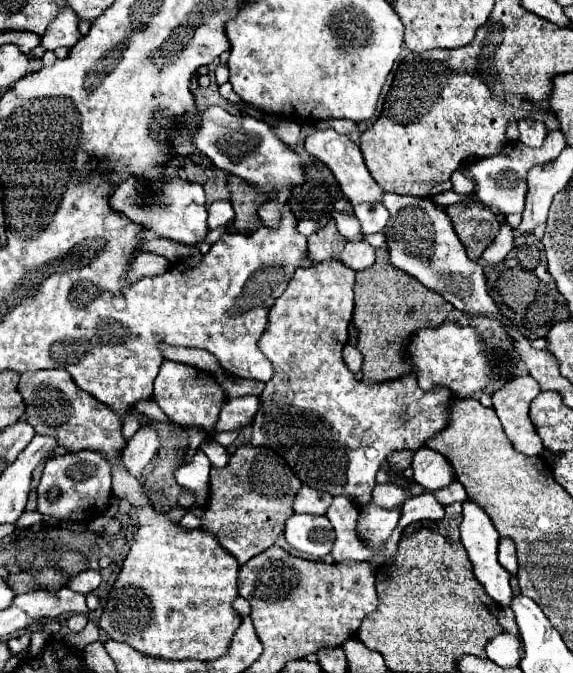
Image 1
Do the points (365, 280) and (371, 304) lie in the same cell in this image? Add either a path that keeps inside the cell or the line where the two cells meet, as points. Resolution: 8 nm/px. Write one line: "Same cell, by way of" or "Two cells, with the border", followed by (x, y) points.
Same cell, by way of (370, 292)

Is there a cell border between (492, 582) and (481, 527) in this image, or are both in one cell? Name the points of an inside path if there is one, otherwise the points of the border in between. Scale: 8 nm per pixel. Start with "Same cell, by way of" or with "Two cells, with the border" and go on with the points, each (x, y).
Same cell, by way of (488, 554)

